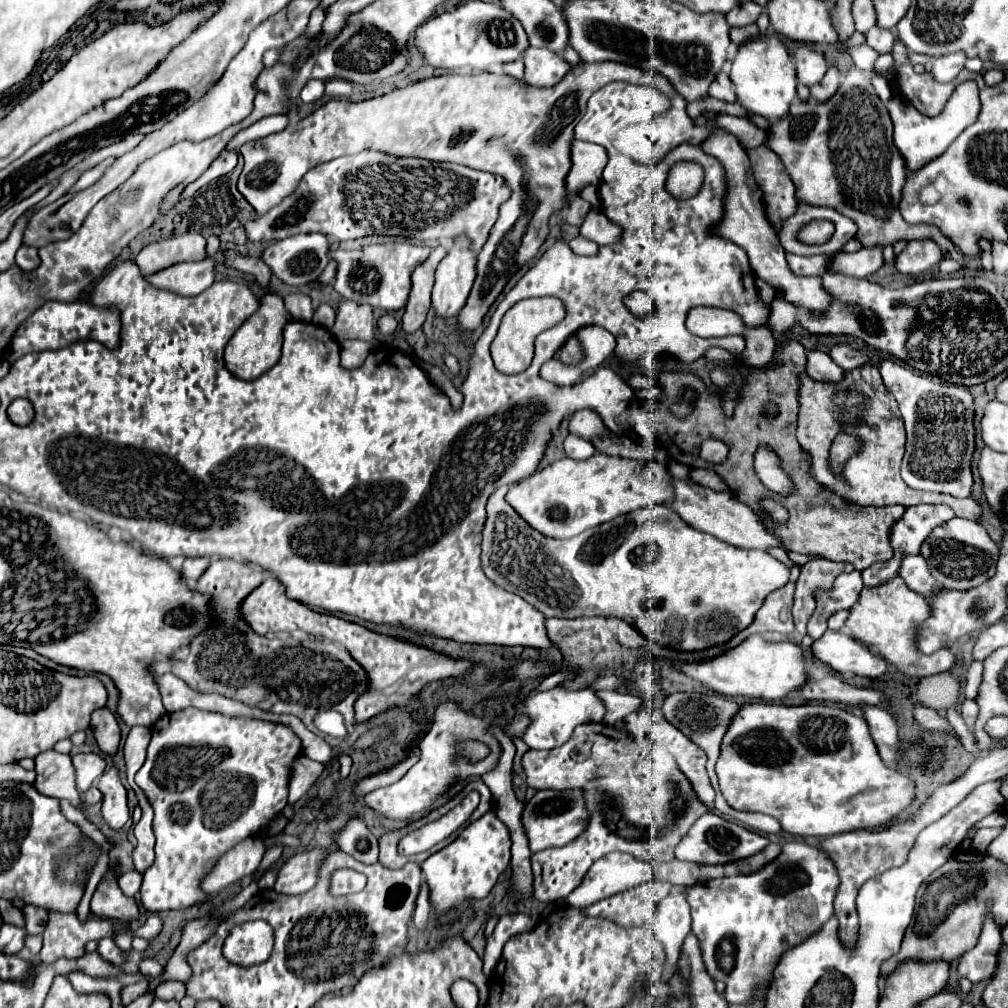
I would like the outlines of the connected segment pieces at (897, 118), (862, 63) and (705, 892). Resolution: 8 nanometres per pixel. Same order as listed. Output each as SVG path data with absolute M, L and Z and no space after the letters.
M964 81L960 83L952 97L948 99L944 111L938 117L926 117L922 113L918 113L914 109L912 103L908 103L902 97L894 97L888 103L888 111L890 118L894 123L894 145L898 147L900 155L906 161L906 171L918 171L922 165L930 163L932 159L936 159L938 155L942 155L946 151L946 147L968 127L974 123L974 119L978 117L980 111L980 99L978 99L978 85L976 81Z
M862 43L858 47L850 47L848 53L852 55L854 65L862 67L862 69L872 69L874 63L876 63L876 59L878 59L878 53L872 47L868 47L866 43Z
M788 841L778 859L756 873L710 879L690 887L692 933L700 941L712 979L726 983L724 997L730 1003L754 1003L762 995L760 985L768 981L762 979L764 969L776 967L788 949L806 941L834 915L838 883L834 861L822 849L806 841Z

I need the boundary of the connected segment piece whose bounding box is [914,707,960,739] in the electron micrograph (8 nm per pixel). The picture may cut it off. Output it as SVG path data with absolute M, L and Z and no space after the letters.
M916 707L914 719L916 719L924 729L930 729L930 731L944 731L944 733L950 733L950 735L954 735L956 739L960 739L958 733L954 731L954 727L946 721L946 717L942 717L942 715L940 715L938 711L934 711L934 709Z

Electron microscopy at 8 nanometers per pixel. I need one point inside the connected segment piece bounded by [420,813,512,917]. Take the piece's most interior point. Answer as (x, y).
(467, 869)

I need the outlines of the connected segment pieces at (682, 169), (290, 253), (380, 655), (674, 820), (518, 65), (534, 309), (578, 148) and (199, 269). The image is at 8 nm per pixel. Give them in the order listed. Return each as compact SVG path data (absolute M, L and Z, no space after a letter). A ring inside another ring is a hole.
M676 163L668 175L666 189L679 200L690 199L696 195L695 191L700 187L704 177L704 171L696 163Z
M322 233L292 235L270 245L262 259L272 273L288 285L308 285L318 279L328 263L328 239Z
M268 575L244 601L242 601L242 619L250 625L252 631L256 633L278 633L278 631L304 631L312 635L322 635L342 647L366 667L366 673L370 675L370 691L366 695L358 697L358 703L354 705L356 709L356 721L370 719L378 715L380 711L387 711L395 707L411 708L414 716L419 721L417 712L422 705L419 700L419 694L424 683L432 683L450 675L458 675L466 671L472 661L466 659L454 659L446 653L438 653L434 649L414 645L410 641L390 637L390 635L380 635L376 631L370 631L358 623L328 615L328 613L318 613L312 611L308 605L298 603L286 595L286 587L282 583L274 581L272 575Z
M604 723L580 725L562 747L548 751L530 749L524 753L522 763L530 787L582 787L590 811L588 829L580 837L564 847L550 847L532 855L534 897L542 903L566 899L580 885L592 863L612 851L630 853L646 863L674 859L676 843L698 817L708 813L708 807L698 801L670 753L648 745L648 741L636 743L634 737L620 729L608 729ZM622 789L626 797L620 795ZM624 799L634 807L626 807Z
M516 59L514 63L502 65L502 69L504 69L506 75L510 75L510 77L514 77L514 79L522 79L522 77L524 77L524 63L522 63L520 59Z
M540 297L540 299L528 299L528 303L522 305L514 305L512 313L508 311L502 319L500 331L496 335L496 339L492 341L492 359L498 371L502 373L522 373L530 361L532 361L532 353L534 353L534 339L538 333L546 331L548 327L556 325L558 321L562 321L562 317L566 315L562 303L554 297Z
M588 141L572 143L572 169L568 173L568 193L586 185L598 185L602 179L602 169L608 163L606 149Z
M204 259L196 263L176 263L156 271L154 275L148 275L146 281L158 289L168 289L182 295L198 295L214 281L214 261Z

